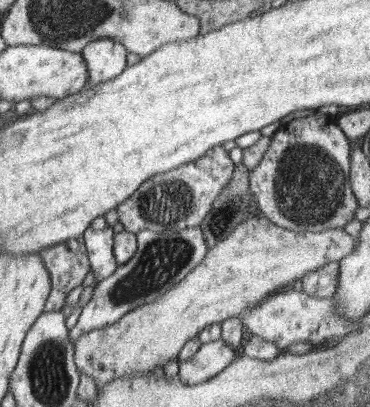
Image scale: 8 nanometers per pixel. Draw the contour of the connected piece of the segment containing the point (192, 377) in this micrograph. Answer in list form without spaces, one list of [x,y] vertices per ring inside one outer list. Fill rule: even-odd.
[[[221,338],[201,344],[188,360],[178,359],[178,374],[183,384],[197,385],[221,374],[236,358],[235,349]]]

